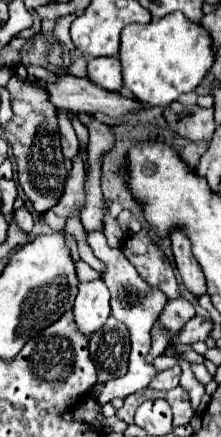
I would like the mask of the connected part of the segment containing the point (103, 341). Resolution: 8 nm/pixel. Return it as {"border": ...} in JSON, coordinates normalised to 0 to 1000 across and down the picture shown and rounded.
{"border":[[[493,725],[484,739],[412,767],[403,808],[439,844],[439,872],[475,876],[493,867],[548,863],[575,854],[575,812],[584,812],[584,762],[557,739],[520,725]]]}

